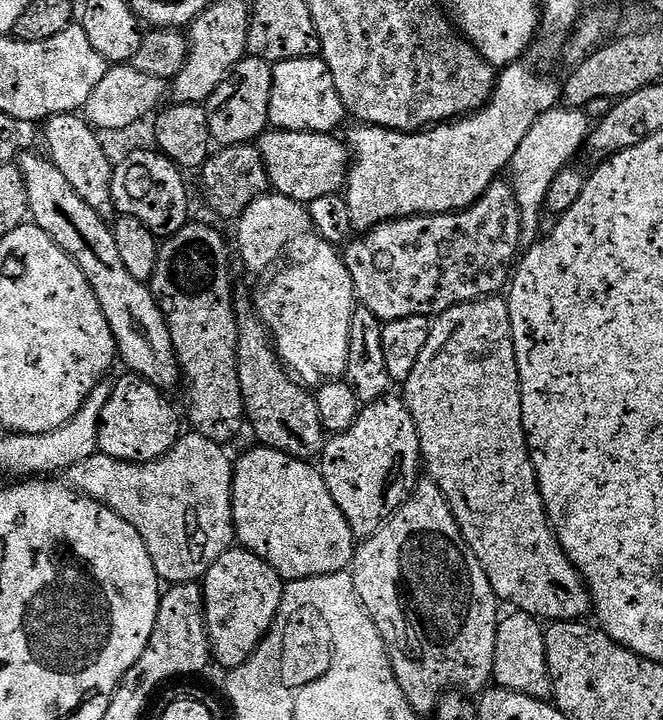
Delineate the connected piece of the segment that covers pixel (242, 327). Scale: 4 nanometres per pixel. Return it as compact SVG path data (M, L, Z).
M249 314L249 316L241 315L236 325L236 378L240 386L240 399L242 401L243 415L246 417L246 420L248 416L249 422L252 423L252 428L254 431L256 431L257 438L260 439L257 441L259 441L261 445L276 449L278 452L286 452L288 455L297 458L303 457L305 455L304 451L306 451L307 448L315 442L316 435L321 435L322 432L320 415L316 410L316 401L311 395L307 396L307 394L304 393L307 391L305 391L305 389L301 387L301 385L297 383L297 381L293 379L293 377L289 375L289 373L282 367L274 351L273 345L266 339L266 330L264 326L260 323L259 319L257 319L257 317L252 314Z

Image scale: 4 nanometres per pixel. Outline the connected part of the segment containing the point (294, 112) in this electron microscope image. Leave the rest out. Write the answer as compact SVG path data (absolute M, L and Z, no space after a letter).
M309 54L299 60L281 60L272 69L272 89L269 92L268 123L281 132L326 132L335 133L336 127L346 120L344 104L332 81L326 62L316 54Z

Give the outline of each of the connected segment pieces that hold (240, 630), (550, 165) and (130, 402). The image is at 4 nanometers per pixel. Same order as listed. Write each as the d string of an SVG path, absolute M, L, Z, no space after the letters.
M247 550L235 551L221 551L216 559L209 563L208 570L202 577L202 623L206 644L210 649L210 656L213 656L224 670L239 668L256 651L264 635L272 629L282 591L282 577L265 560L259 560Z
M557 106L543 112L530 126L526 138L522 138L522 146L514 154L510 165L512 185L510 191L514 197L514 207L520 212L520 238L524 242L537 239L536 227L540 224L540 211L545 211L548 203L550 182L558 178L558 174L573 163L579 148L585 147L590 135L590 120L579 108Z
M124 374L120 381L112 384L112 393L108 395L104 413L100 416L100 426L96 430L96 446L103 455L130 464L148 464L171 450L178 439L178 431L172 425L172 412L158 388L155 383L131 374Z

